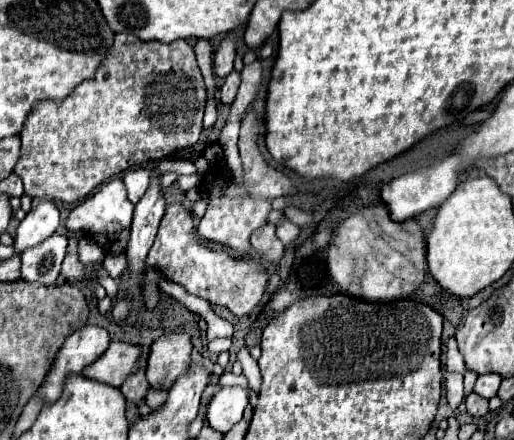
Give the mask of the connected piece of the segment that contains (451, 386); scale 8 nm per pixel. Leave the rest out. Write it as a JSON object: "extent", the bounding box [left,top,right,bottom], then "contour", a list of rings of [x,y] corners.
{"extent":[445,372,463,410],"contour":[[[447,372],[447,376],[445,376],[445,394],[447,394],[449,406],[453,410],[457,410],[461,398],[463,398],[463,374]]]}

